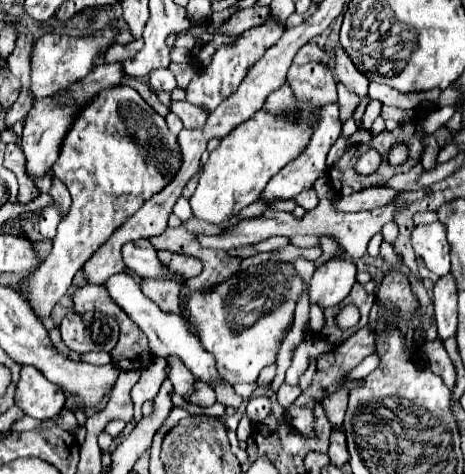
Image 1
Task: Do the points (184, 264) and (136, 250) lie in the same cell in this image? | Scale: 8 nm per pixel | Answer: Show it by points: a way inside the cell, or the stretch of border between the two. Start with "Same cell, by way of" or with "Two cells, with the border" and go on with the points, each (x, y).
Two cells, with the border (158, 250), (157, 255), (164, 263), (164, 266), (167, 266), (168, 270), (171, 270), (173, 273), (180, 273), (188, 280)

